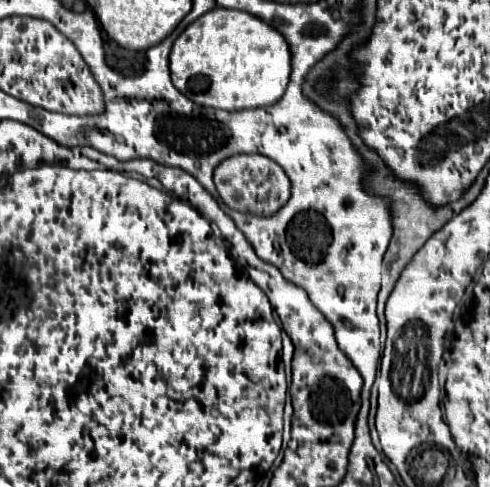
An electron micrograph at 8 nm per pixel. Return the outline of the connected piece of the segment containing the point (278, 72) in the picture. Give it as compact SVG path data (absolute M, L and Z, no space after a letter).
M214 8L192 22L174 42L170 52L170 76L172 84L192 102L208 108L220 110L244 110L244 108L258 108L276 104L286 86L290 76L290 50L282 34L274 28L266 26L260 18L242 12L242 10L226 10Z

